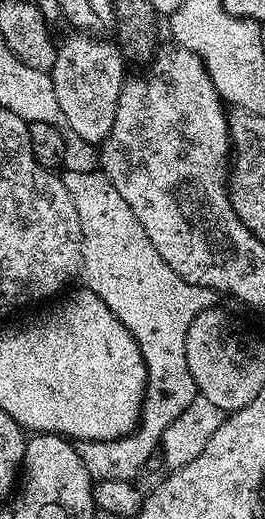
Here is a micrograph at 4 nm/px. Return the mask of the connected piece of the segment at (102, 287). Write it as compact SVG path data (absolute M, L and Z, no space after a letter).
M62 171L60 177L79 214L80 279L85 279L84 287L95 293L117 315L119 322L127 326L137 343L143 346L145 369L149 375L145 384L145 400L141 404L141 418L133 431L117 440L86 440L80 445L79 451L94 481L133 482L138 479L136 476L152 458L153 452L155 456L160 449L167 426L171 426L171 422L175 422L175 418L179 418L179 414L183 414L183 410L187 410L187 406L191 406L199 394L182 351L190 317L177 316L177 308L173 304L165 308L161 301L161 288L153 284L153 264L160 265L161 256L135 218L131 206L123 202L119 190L115 190L104 171L87 174Z

